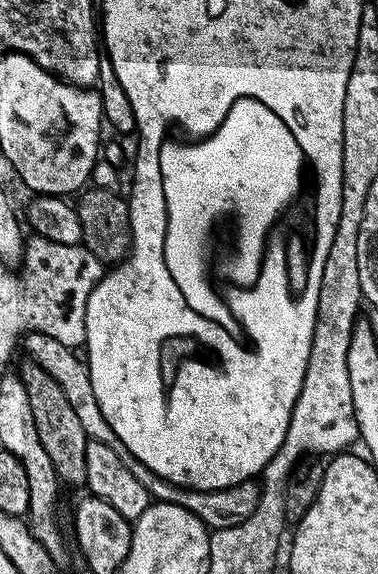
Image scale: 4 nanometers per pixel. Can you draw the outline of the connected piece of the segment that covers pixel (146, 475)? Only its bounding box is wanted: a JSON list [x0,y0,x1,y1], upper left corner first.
[22,331,260,530]

